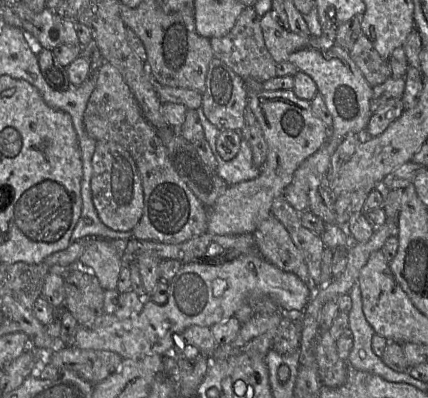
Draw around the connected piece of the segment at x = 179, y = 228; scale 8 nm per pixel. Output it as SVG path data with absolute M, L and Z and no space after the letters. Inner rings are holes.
M104 62L99 69L95 89L88 100L84 113L84 126L88 135L97 142L110 141L121 145L130 153L137 165L142 181L144 207L140 221L131 231L134 238L178 244L207 232L208 208L199 201L197 196L183 182L156 130L143 116L130 87L119 70L109 62Z

